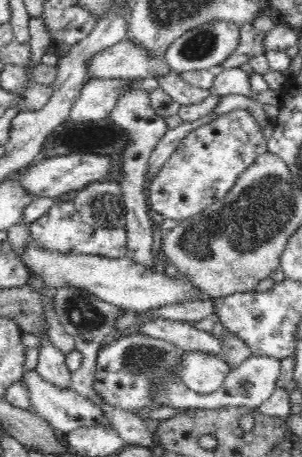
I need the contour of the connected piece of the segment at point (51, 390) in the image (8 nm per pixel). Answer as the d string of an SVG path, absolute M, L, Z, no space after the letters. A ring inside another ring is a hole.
M28 370L23 374L24 383L30 391L30 409L40 415L40 417L46 419L51 426L59 432L62 436L76 430L76 428L82 428L84 426L105 426L105 428L111 428L108 417L104 415L102 407L96 405L92 400L86 396L80 395L72 387L62 388L56 387L56 385L42 380L38 371Z

